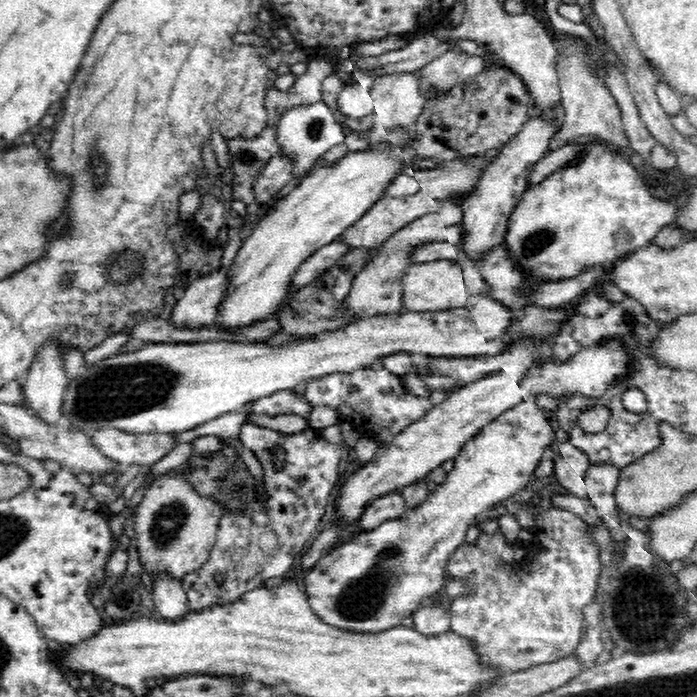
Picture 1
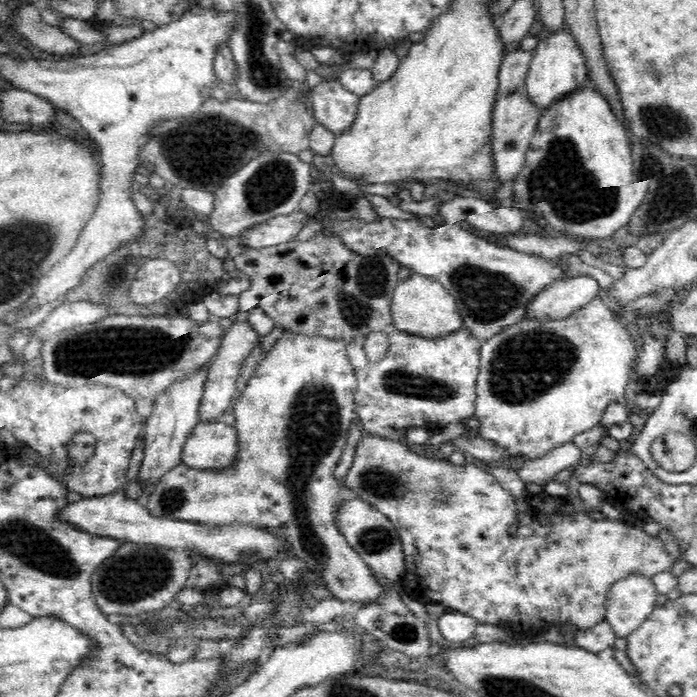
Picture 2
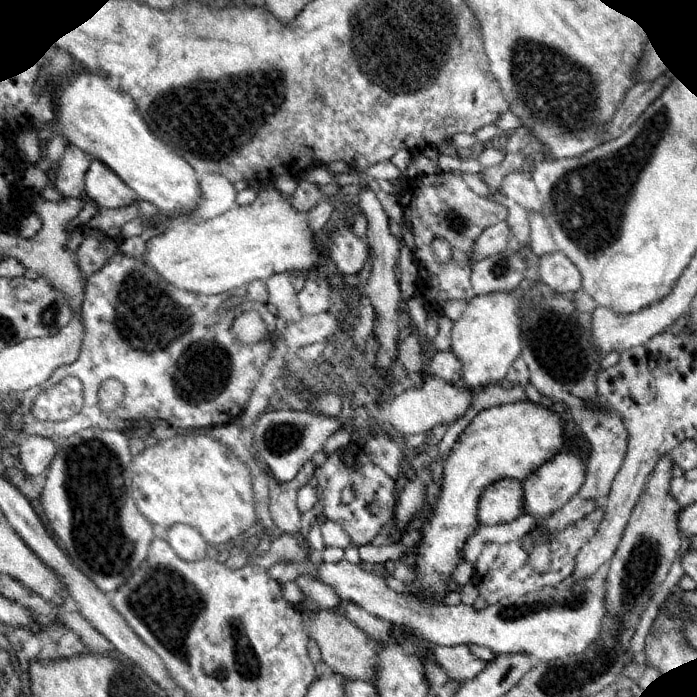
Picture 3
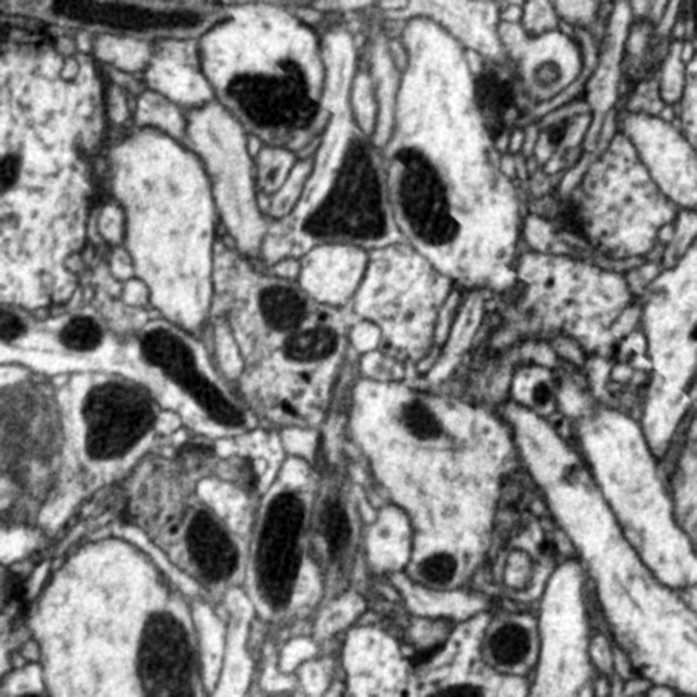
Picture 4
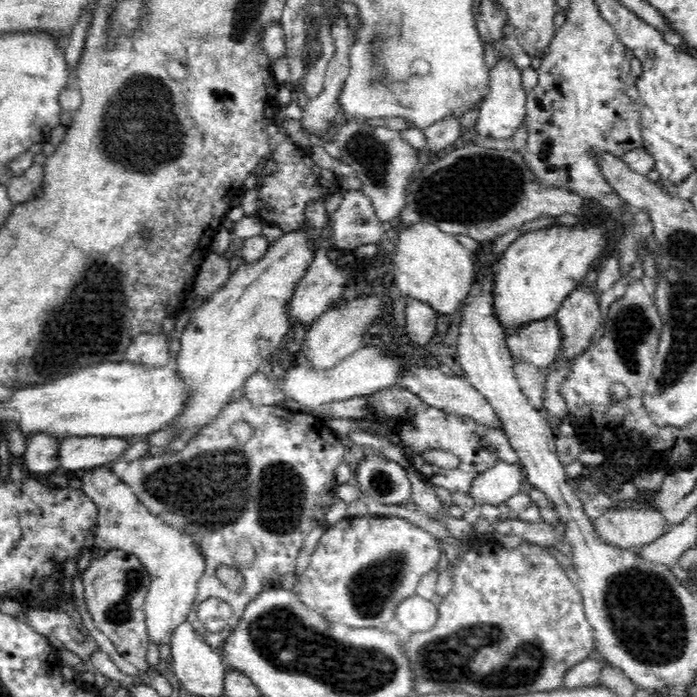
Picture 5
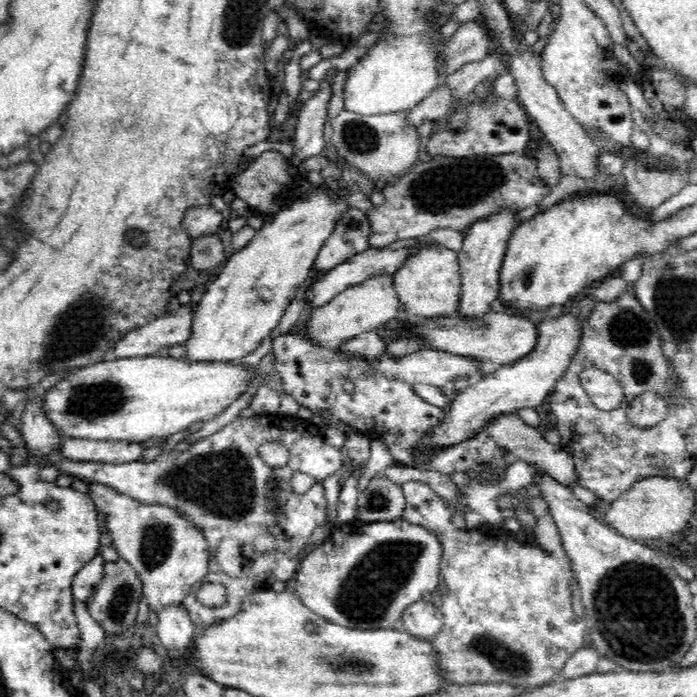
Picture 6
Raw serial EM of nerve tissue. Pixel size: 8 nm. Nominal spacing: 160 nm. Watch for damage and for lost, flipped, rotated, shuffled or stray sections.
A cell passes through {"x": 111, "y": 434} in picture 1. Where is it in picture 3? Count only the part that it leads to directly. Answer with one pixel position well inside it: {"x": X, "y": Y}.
{"x": 105, "y": 187}

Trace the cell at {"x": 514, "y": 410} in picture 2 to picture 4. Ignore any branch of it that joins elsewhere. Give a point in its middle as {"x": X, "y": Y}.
{"x": 442, "y": 187}

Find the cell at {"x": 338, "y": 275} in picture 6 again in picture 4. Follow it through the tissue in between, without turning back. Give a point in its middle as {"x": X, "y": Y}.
{"x": 282, "y": 204}

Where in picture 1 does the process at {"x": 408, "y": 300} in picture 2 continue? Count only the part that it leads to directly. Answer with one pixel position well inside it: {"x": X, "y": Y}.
{"x": 430, "y": 287}

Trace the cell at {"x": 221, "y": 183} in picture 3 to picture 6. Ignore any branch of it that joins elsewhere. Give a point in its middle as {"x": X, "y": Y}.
{"x": 175, "y": 328}

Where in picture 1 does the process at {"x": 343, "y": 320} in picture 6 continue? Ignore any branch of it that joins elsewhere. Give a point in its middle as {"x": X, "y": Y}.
{"x": 376, "y": 291}

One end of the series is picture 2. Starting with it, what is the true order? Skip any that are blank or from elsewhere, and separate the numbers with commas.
2, 4, 1, 6, 5, 3

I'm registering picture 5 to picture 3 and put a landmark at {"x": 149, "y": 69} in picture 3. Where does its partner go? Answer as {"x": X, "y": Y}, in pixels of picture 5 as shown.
{"x": 10, "y": 343}

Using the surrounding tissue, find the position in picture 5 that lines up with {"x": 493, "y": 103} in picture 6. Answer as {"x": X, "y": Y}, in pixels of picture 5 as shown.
{"x": 499, "y": 104}

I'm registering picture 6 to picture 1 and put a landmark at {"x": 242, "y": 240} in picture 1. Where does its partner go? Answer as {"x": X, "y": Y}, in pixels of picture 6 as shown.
{"x": 238, "y": 245}

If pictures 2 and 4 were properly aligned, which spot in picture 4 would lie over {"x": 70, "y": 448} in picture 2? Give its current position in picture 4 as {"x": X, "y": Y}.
{"x": 358, "y": 658}

